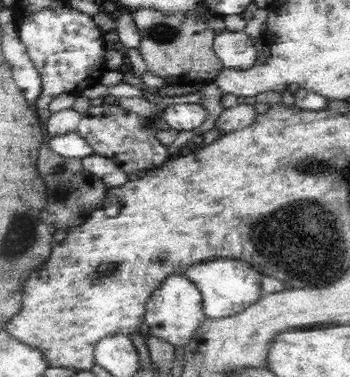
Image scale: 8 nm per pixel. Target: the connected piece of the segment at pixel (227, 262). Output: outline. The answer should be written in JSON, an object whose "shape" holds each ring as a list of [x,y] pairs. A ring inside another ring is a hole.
{"shape":[[[232,257],[202,259],[189,264],[184,273],[200,289],[203,312],[210,319],[234,316],[235,313],[242,312],[243,309],[254,304],[264,293],[260,283],[262,274],[245,260]]]}

